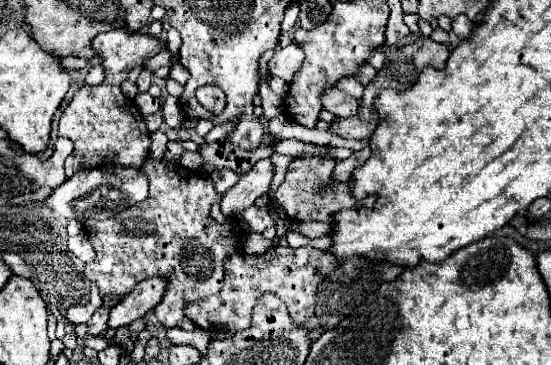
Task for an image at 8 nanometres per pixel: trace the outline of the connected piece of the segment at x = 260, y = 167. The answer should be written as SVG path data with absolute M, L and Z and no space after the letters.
M258 160L250 172L240 176L238 184L232 186L220 202L220 210L226 216L238 216L246 208L250 208L256 198L268 192L270 182L272 182L272 172L274 164L270 160Z

